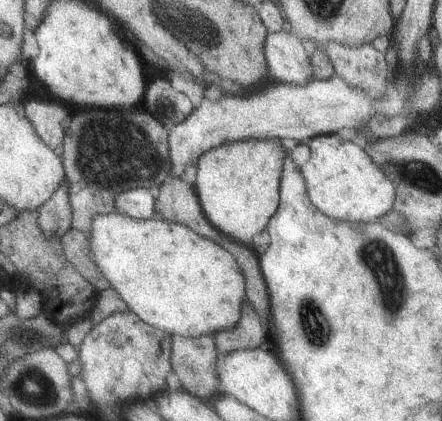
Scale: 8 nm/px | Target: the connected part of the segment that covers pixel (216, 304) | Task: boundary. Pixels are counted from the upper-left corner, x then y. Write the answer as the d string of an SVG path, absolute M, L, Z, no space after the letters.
M99 215L95 219L93 253L99 267L111 279L113 289L121 293L131 311L139 315L145 323L167 331L169 335L181 335L183 339L195 339L203 335L215 335L221 331L231 331L241 319L241 307L247 299L245 275L231 253L223 245L213 243L197 235L193 229L169 221L137 221L129 215Z

